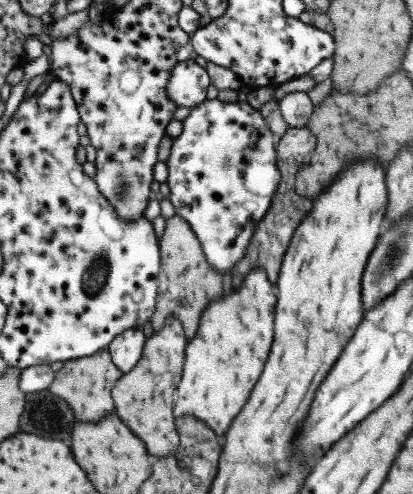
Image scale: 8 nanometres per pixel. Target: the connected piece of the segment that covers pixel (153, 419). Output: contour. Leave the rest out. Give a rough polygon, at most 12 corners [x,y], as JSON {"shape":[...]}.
{"shape":[[169,315],[111,388],[151,460],[177,450],[185,335]]}

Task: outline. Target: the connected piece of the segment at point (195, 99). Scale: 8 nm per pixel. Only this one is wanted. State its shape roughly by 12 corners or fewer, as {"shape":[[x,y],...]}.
{"shape":[[176,62],[165,85],[177,106],[205,100],[210,80],[201,64]]}

